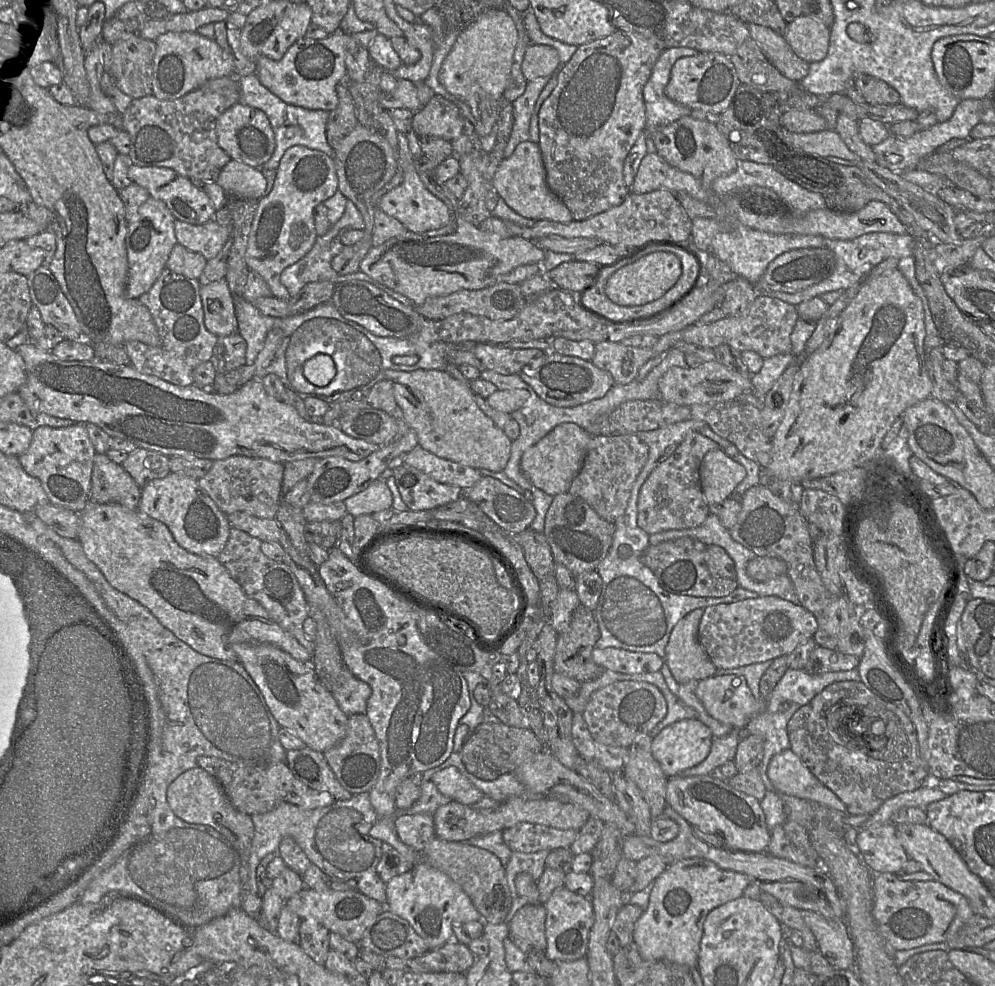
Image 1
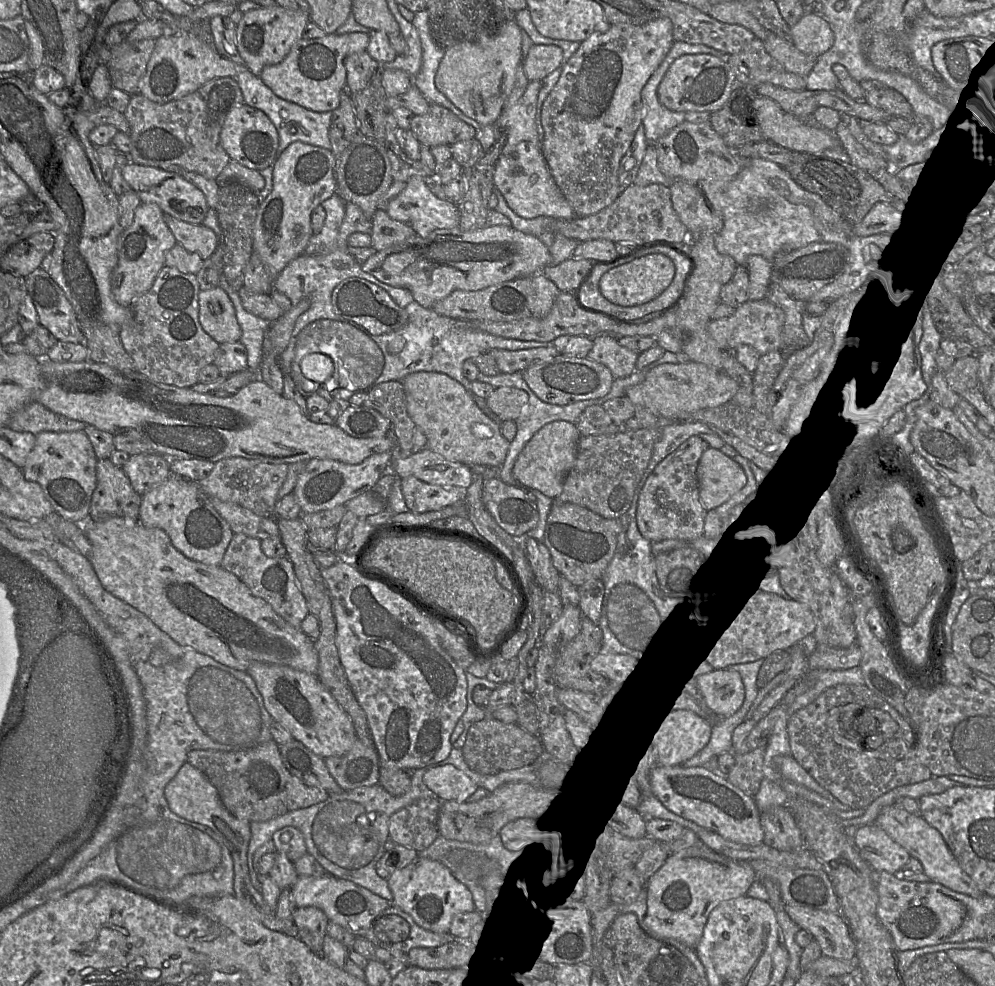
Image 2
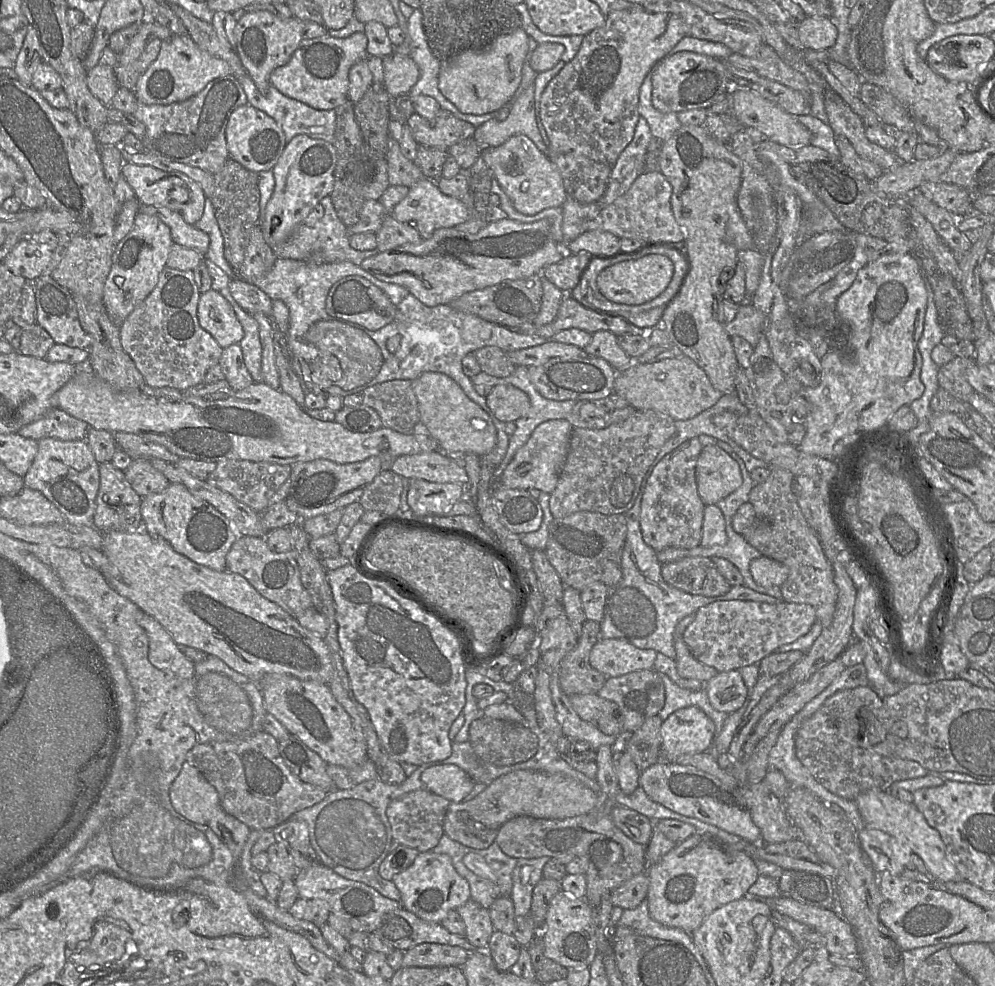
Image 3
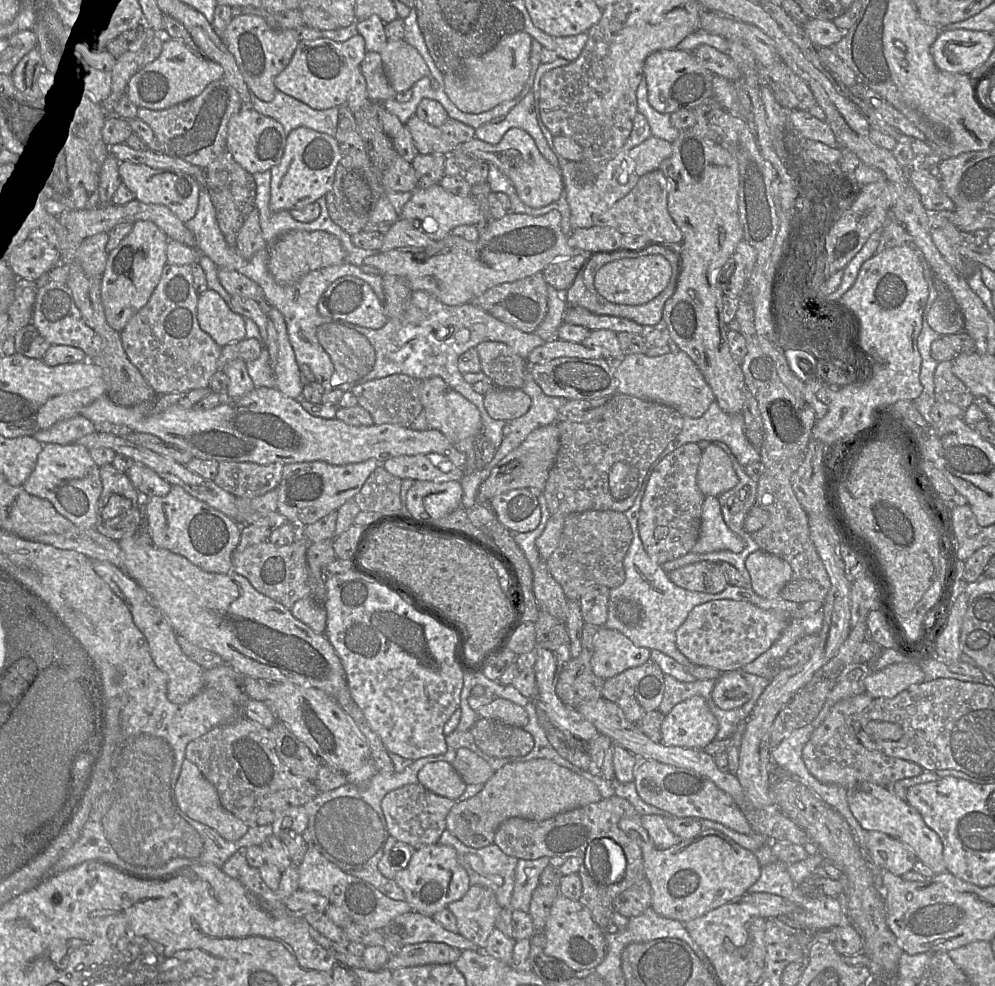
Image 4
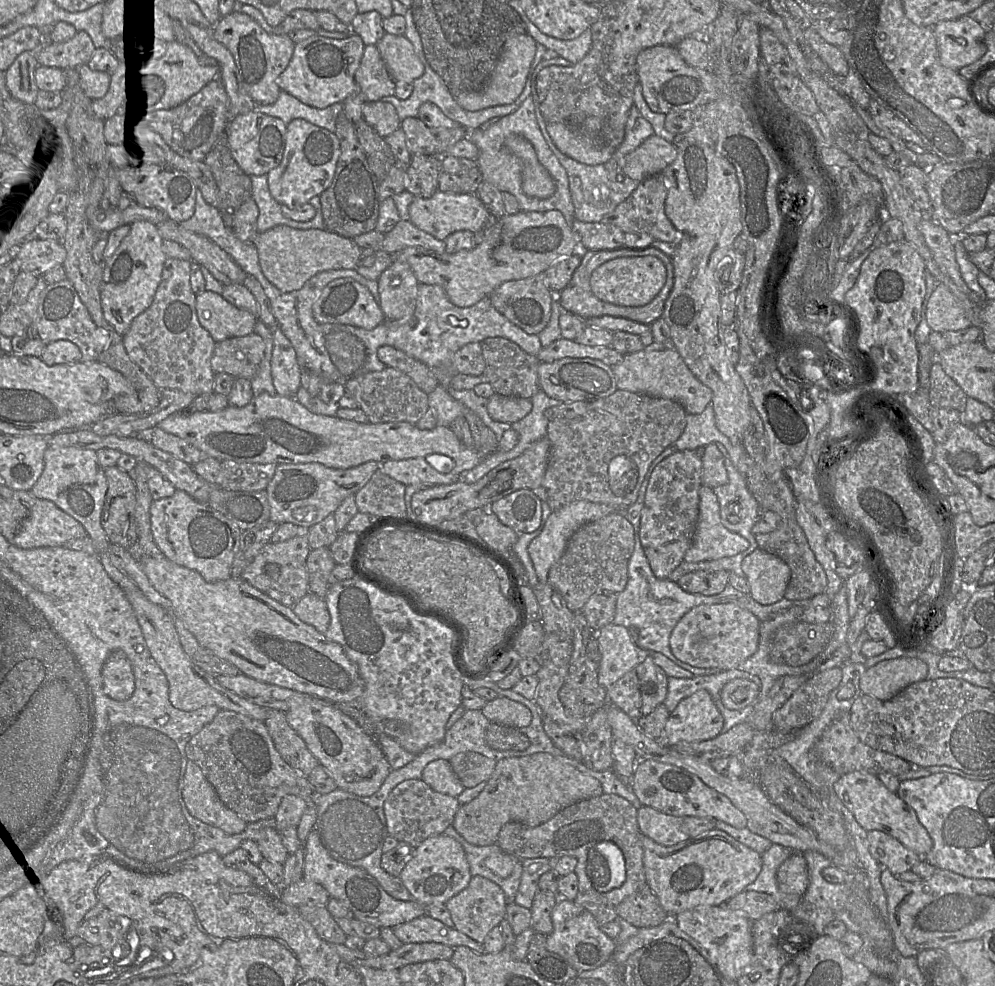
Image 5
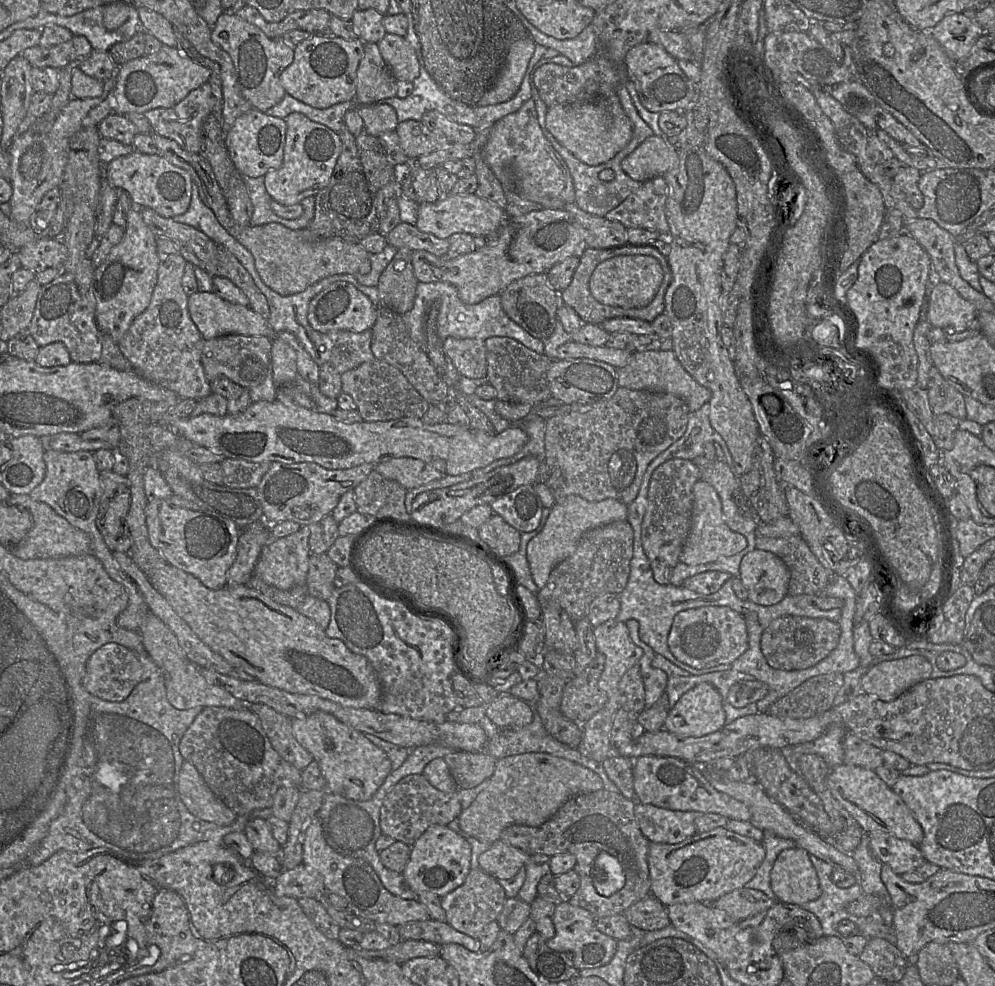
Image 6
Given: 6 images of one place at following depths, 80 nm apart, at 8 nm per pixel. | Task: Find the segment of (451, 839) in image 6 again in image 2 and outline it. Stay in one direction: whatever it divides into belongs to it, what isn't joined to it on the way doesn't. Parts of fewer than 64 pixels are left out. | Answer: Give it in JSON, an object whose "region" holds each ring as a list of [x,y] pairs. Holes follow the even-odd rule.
{"region":[[[418,856],[408,866],[395,871],[387,881],[393,894],[392,905],[408,913],[417,925],[426,930],[448,933],[454,916],[476,913],[469,889],[438,860]]]}

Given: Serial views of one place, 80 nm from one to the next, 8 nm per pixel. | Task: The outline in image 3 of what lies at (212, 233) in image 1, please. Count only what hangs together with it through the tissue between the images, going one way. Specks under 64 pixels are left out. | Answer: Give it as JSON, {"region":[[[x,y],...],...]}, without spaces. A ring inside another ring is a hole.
{"region":[[[141,206],[140,210],[156,212],[161,221],[169,227],[173,243],[194,249],[205,256],[210,242],[206,232],[186,223],[179,213],[169,208]]]}

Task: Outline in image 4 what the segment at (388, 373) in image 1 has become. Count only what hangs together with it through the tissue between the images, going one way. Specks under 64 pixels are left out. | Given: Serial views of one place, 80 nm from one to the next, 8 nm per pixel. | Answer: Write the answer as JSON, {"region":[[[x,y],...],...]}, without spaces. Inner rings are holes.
{"region":[[[435,376],[420,381],[420,401],[429,427],[443,433],[451,443],[475,438],[482,433],[482,420],[478,408],[453,390],[442,378]]]}

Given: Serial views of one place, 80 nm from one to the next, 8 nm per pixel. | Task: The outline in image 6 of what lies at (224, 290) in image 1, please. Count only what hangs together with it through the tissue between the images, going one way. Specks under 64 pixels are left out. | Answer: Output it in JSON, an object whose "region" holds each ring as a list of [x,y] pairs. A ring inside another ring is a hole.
{"region":[[[197,291],[188,296],[189,314],[205,339],[226,335],[240,334],[247,336],[270,336],[273,330],[267,319],[256,313],[249,306],[229,302],[213,291]]]}

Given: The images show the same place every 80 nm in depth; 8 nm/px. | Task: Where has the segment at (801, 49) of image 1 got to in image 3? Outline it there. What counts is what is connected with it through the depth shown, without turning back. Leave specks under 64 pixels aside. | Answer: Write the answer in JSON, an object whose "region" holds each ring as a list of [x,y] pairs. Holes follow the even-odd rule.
{"region":[[[806,16],[797,28],[805,49],[827,50],[837,39],[838,30],[831,18]]]}

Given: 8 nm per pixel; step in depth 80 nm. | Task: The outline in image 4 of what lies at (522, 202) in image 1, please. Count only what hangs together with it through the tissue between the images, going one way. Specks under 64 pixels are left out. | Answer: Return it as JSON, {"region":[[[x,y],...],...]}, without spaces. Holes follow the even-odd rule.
{"region":[[[512,128],[496,144],[488,144],[473,138],[461,144],[457,150],[478,161],[493,164],[512,182],[519,199],[527,206],[540,208],[559,199],[563,193],[563,178],[560,168],[551,165],[538,150],[533,138],[524,130]]]}

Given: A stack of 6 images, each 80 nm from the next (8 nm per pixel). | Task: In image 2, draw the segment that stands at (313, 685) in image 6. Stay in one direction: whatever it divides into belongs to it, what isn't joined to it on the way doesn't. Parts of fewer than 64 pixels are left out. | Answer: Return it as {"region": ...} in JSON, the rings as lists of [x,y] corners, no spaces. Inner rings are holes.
{"region":[[[110,517],[104,521],[90,522],[83,529],[92,546],[89,560],[103,587],[148,616],[178,644],[191,646],[240,671],[246,671],[252,662],[262,662],[317,674],[318,654],[314,641],[288,624],[265,600],[252,595],[232,572],[220,565],[208,565],[187,558],[173,546],[165,531],[144,527],[132,519]]]}

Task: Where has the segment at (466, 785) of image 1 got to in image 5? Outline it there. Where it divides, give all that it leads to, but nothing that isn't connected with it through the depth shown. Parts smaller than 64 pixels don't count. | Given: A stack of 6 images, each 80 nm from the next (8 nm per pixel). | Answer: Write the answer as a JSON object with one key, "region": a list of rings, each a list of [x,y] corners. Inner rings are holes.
{"region":[[[444,759],[429,762],[422,771],[421,779],[433,790],[453,797],[458,797],[465,789],[448,760]]]}

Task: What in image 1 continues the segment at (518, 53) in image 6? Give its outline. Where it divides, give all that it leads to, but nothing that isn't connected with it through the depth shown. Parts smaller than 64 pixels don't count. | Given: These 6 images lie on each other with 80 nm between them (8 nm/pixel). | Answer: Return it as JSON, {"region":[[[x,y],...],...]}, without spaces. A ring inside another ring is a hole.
{"region":[[[490,8],[459,32],[454,46],[443,61],[439,82],[446,91],[470,107],[475,118],[475,133],[480,138],[488,135],[497,125],[500,102],[504,98],[517,42],[514,20],[504,8]]]}

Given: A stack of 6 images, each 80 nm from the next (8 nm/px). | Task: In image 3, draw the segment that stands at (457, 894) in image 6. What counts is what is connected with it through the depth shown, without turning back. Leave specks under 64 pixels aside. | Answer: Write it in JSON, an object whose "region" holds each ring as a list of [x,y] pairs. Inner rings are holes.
{"region":[[[471,898],[457,912],[465,923],[464,937],[479,951],[486,951],[489,939],[494,931],[489,910]]]}

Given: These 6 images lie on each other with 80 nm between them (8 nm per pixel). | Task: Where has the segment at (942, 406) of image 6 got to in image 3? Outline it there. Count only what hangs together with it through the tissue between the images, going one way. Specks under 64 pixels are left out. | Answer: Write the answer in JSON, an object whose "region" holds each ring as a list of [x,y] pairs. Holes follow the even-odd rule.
{"region":[[[954,357],[938,371],[939,386],[955,398],[968,402],[968,397],[976,392],[966,380],[966,370],[977,364],[973,358]]]}

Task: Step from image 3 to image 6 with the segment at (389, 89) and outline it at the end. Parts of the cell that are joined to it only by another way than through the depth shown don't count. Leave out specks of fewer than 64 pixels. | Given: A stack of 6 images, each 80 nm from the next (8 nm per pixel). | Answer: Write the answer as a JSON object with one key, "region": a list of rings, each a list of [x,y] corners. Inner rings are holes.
{"region":[[[385,33],[377,45],[397,80],[413,81],[417,77],[420,70],[417,55],[404,36]]]}

